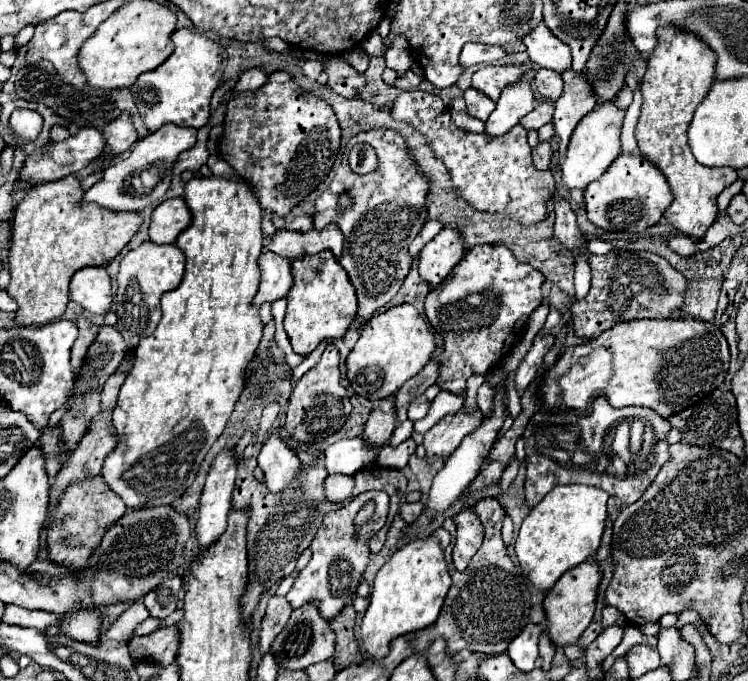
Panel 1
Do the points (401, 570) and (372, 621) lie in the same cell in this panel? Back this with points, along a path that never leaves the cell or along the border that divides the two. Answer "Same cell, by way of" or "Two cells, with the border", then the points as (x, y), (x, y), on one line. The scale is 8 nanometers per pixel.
Same cell, by way of (377, 602)

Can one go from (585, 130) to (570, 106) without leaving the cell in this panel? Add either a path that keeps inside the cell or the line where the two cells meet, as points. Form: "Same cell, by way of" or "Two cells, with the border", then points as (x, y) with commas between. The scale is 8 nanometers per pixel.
Two cells, with the border (561, 158), (565, 156), (570, 137), (576, 125), (588, 113), (591, 113), (592, 109), (599, 102)

